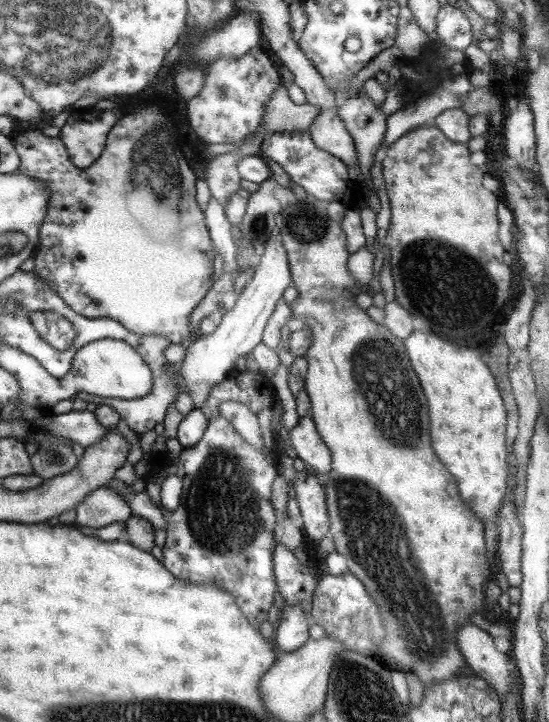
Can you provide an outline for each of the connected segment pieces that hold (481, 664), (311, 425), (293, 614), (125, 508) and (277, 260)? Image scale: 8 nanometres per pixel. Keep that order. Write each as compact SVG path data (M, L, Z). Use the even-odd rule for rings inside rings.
M473 621L458 628L456 645L471 670L486 680L498 692L499 698L504 700L515 684L515 667L503 647Z
M311 416L300 417L292 430L285 433L291 447L298 453L309 470L317 473L331 472L331 453L327 445L318 435L316 425Z
M285 605L284 610L278 614L274 646L282 649L285 653L302 647L309 639L310 625L306 615L302 613L300 605Z
M108 486L93 490L75 511L77 512L75 521L90 528L125 523L132 516L129 505Z
M279 234L276 240L270 238L264 244L264 253L253 277L239 294L234 308L223 314L216 331L211 335L201 336L186 348L185 358L178 367L186 381L186 392L191 396L194 408L199 409L206 403L212 387L227 378L237 358L252 354L254 348L260 344L268 318L274 312L278 300L283 298L284 291L290 283L292 276L288 264L288 252Z

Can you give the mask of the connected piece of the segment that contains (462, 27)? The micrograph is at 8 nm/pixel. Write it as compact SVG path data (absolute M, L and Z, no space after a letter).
M442 5L435 19L438 39L448 48L464 51L472 44L471 23L456 5Z

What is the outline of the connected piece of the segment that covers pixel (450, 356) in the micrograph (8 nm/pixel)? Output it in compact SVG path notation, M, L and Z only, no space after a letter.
M414 330L412 336L408 336L403 342L406 342L408 356L414 364L412 368L418 374L428 400L430 432L432 432L430 436L438 458L446 464L450 473L454 474L465 506L474 512L484 525L486 522L497 523L498 512L509 494L508 476L511 470L509 470L508 446L506 446L506 410L490 368L482 362L480 351L448 344L432 336L429 331L422 334L420 330Z

